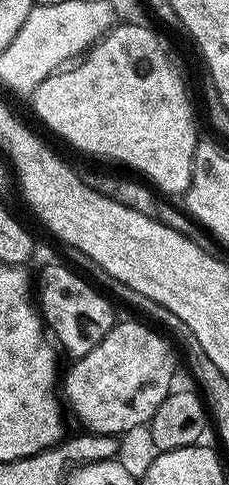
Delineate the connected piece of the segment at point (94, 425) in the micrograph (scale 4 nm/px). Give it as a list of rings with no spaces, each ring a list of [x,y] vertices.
[[[116,321],[93,352],[70,363],[67,375],[61,378],[61,398],[66,409],[79,417],[84,431],[123,436],[134,426],[146,427],[161,408],[173,389],[175,362],[170,354],[172,343],[155,330],[139,322]]]

